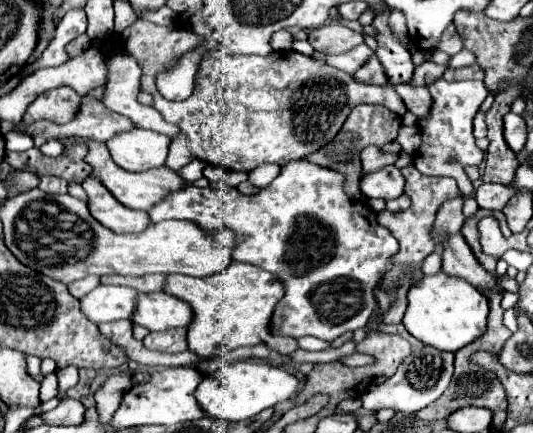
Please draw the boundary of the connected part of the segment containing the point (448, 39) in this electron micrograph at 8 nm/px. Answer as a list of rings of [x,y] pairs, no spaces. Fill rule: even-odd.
[[[451,24],[451,26],[447,28],[447,32],[443,34],[438,49],[449,54],[449,56],[453,56],[453,54],[457,54],[461,48],[463,48],[463,46],[461,46],[461,38],[457,38],[457,34],[455,34],[455,30],[453,30],[453,24]]]

